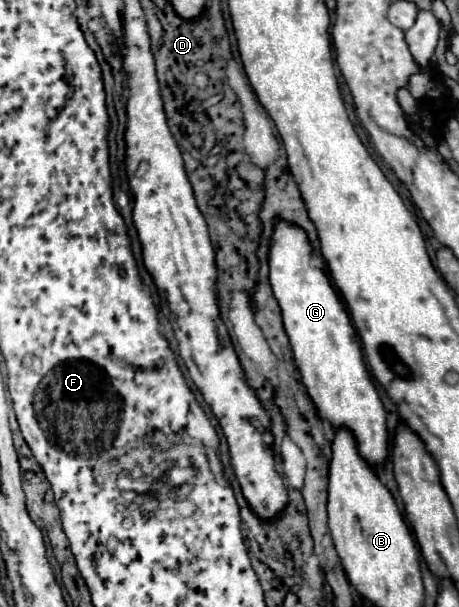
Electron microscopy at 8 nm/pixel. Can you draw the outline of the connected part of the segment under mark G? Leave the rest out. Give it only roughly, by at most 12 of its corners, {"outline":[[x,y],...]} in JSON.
{"outline":[[296,224],[270,284],[306,392],[376,470],[386,412],[356,330]]}

